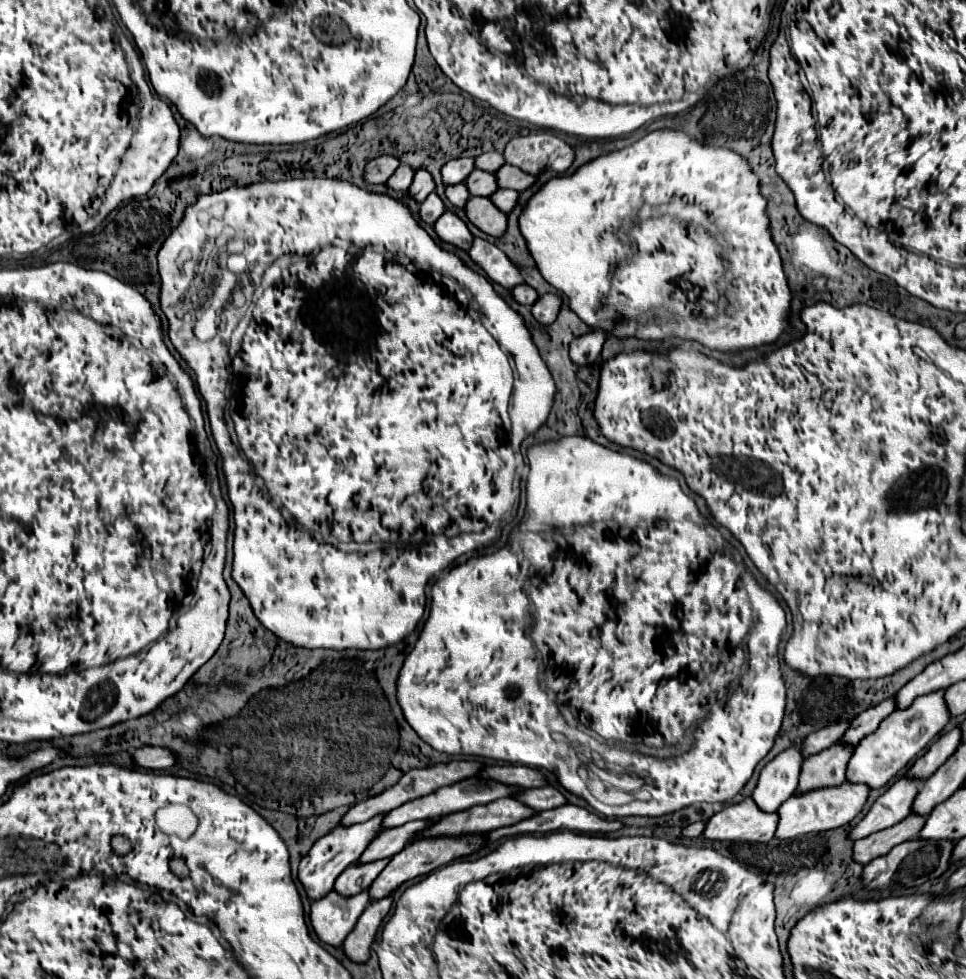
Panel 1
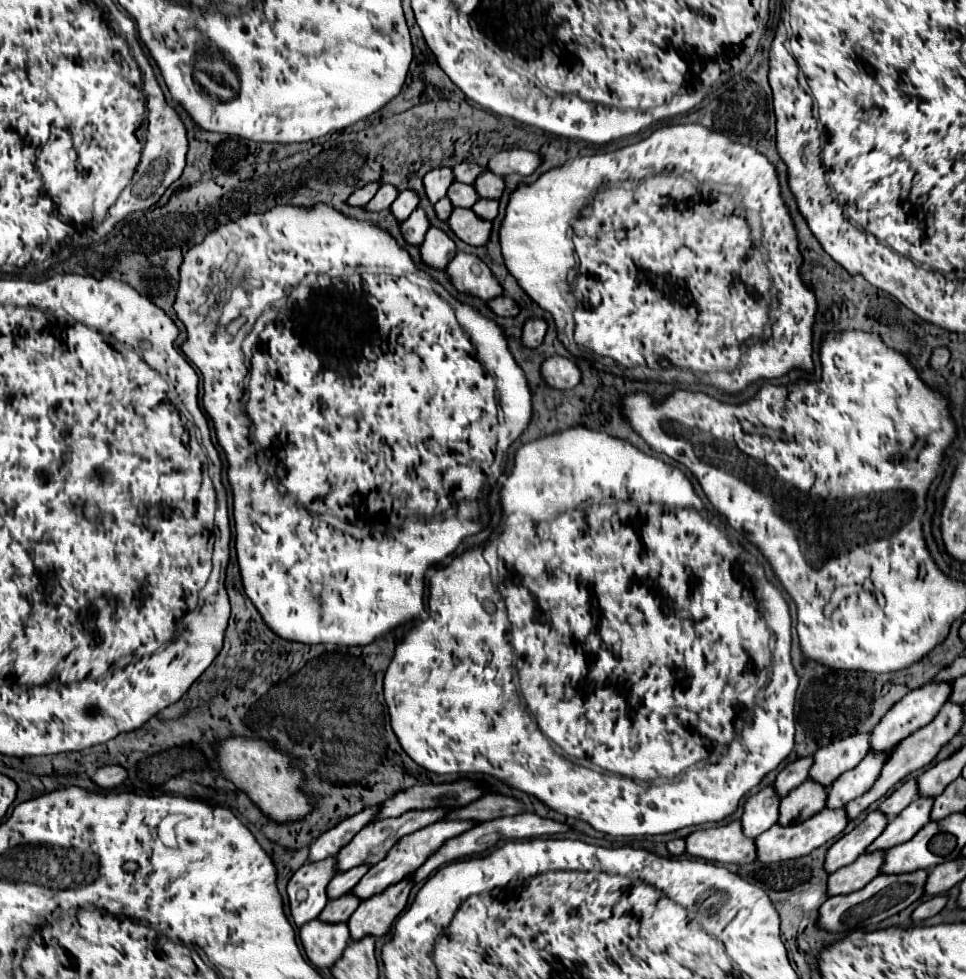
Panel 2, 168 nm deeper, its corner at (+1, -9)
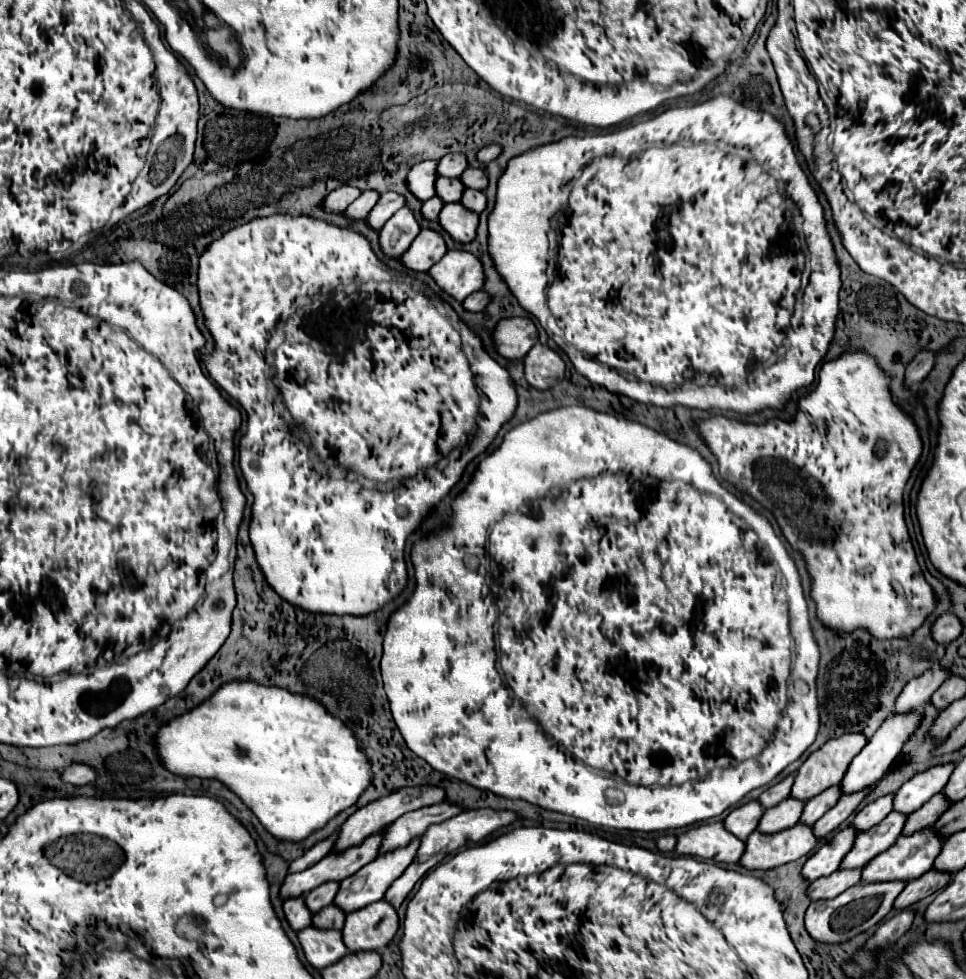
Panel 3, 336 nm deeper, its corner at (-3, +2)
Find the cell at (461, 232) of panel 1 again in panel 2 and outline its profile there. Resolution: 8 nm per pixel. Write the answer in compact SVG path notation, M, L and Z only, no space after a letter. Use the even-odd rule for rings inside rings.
M430 227L420 245L420 259L428 267L444 269L450 263L450 255L454 255L454 251L454 241L442 229Z

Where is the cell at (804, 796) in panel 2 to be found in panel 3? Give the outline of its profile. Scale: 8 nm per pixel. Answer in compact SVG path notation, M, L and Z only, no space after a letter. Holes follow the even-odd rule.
M788 796L780 804L768 808L764 812L758 830L772 834L772 832L780 832L784 828L790 828L792 824L796 824L800 820L800 812L804 812L804 804L806 804L804 800L796 800L796 798Z

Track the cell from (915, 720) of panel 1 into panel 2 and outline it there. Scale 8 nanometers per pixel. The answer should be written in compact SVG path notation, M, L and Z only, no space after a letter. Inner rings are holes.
M870 751L866 759L860 761L852 771L840 775L840 779L836 779L836 783L832 783L832 787L826 791L826 807L840 809L850 799L860 797L862 791L868 791L868 787L872 787L872 781L876 781L876 775L880 775L888 753L890 751L886 751L880 757L880 755L872 755Z

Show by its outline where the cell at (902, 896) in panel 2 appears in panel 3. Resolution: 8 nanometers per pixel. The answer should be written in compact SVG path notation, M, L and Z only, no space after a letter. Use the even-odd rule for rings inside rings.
M890 880L890 882L876 882L876 884L864 884L858 882L856 886L848 888L836 898L830 900L816 900L806 910L806 930L808 934L818 942L846 942L854 938L856 934L872 928L878 924L884 916L888 916L894 908L894 900L904 890L906 882L902 880Z

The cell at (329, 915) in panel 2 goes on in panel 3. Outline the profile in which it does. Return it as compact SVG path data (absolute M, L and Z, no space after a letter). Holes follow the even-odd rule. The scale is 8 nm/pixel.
M328 904L328 908L322 908L320 912L314 914L312 918L312 924L318 926L318 928L342 928L344 926L344 910L338 908L336 904Z

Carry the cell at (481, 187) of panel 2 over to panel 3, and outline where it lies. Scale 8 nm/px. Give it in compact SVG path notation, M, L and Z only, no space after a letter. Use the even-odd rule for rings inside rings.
M466 168L466 172L460 176L460 180L464 182L466 188L474 188L474 190L488 188L488 174L486 174L486 170L480 170L480 168Z

